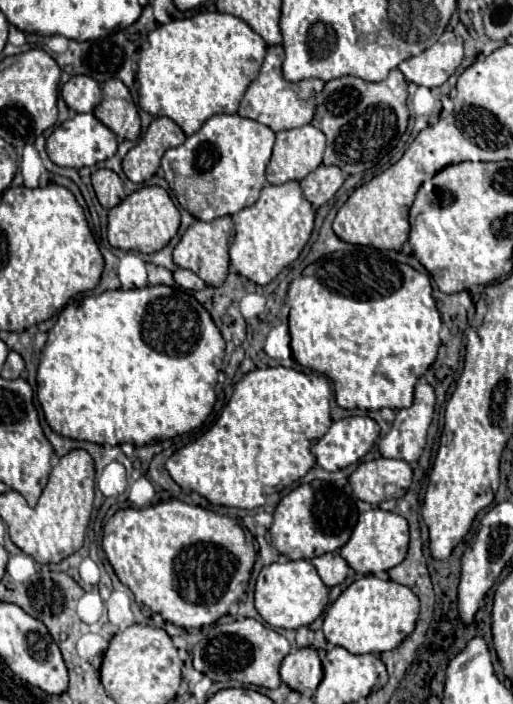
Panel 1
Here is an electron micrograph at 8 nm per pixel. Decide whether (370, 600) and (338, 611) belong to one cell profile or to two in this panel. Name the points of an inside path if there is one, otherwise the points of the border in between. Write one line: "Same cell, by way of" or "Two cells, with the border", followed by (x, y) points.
Same cell, by way of (353, 597)

